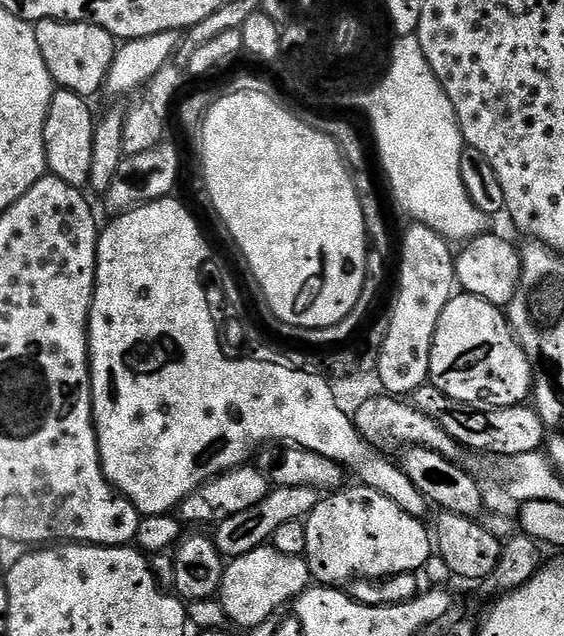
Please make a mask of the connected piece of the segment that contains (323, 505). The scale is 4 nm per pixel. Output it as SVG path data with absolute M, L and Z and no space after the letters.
M362 486L347 487L340 487L324 495L318 506L305 517L305 559L312 577L323 586L343 586L352 578L384 580L386 576L406 572L418 573L419 568L425 567L427 559L433 556L433 536L428 525L426 528L420 517L405 514L405 510L397 506L397 502L393 502L377 490Z

